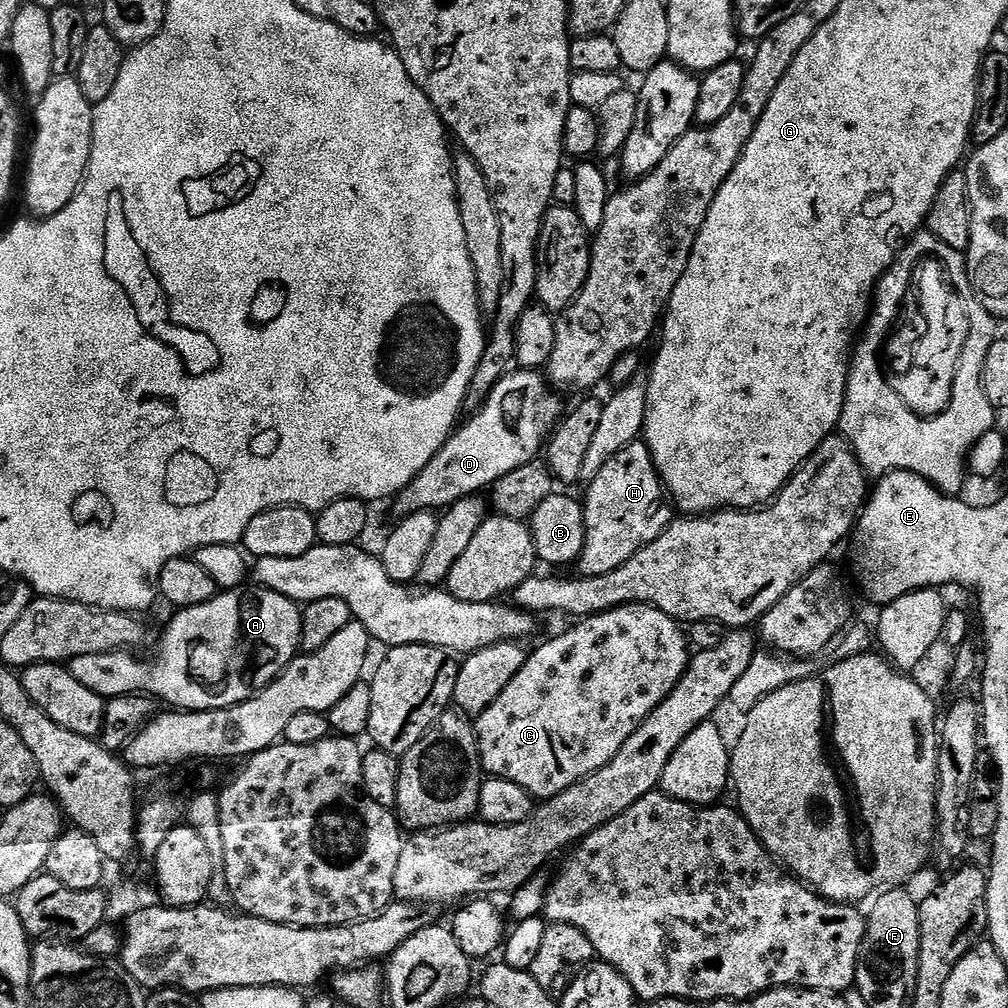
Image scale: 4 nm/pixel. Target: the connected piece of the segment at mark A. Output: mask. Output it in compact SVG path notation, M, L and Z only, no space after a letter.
M245 586L243 588L229 588L227 590L221 591L216 597L210 602L202 602L202 606L190 606L189 608L179 609L175 613L176 617L173 618L172 621L169 622L168 625L164 628L164 633L160 636L160 645L156 648L156 657L153 660L144 660L140 661L136 654L133 654L128 650L121 650L118 652L103 652L102 654L82 654L78 658L74 658L73 660L67 661L66 667L70 674L74 674L74 679L77 680L81 684L81 686L86 686L86 690L90 690L95 696L103 696L105 698L111 698L114 696L139 696L141 694L146 696L151 696L155 698L157 701L163 702L165 700L165 705L171 706L176 710L183 710L185 712L209 712L210 710L214 710L215 708L232 708L236 704L241 704L242 702L246 702L252 696L257 696L260 691L262 691L266 686L270 686L277 680L281 674L286 670L286 666L290 666L290 662L295 660L298 653L301 651L300 647L300 635L302 634L302 608L301 605L295 604L290 598L282 598L282 594L274 594L274 590L266 590L265 588L261 588L259 586Z

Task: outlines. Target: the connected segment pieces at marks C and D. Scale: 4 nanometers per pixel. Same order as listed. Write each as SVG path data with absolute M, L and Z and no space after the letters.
M623 604L620 608L599 612L597 616L583 617L579 622L573 624L576 625L569 632L564 632L561 636L546 641L541 648L533 647L528 661L522 666L522 670L518 670L518 674L514 674L510 686L506 686L506 690L502 690L502 694L498 694L498 698L493 704L474 720L476 740L480 743L480 762L483 771L489 777L509 780L522 786L522 790L526 790L540 802L549 800L551 796L562 794L562 790L574 786L598 770L602 770L602 766L606 766L606 762L610 762L610 758L614 758L614 754L618 754L618 750L622 750L622 746L626 746L626 738L630 738L630 734L634 734L634 730L638 730L638 726L642 726L644 719L669 696L674 690L674 686L678 686L682 674L688 669L690 659L690 645L685 629L672 617L667 616L665 612L651 608L648 604Z
M518 368L505 373L484 399L483 406L453 431L436 457L391 501L395 519L401 521L419 512L446 509L462 498L483 493L483 488L491 489L510 470L518 470L518 466L537 459L546 434L562 419L562 408L560 412L555 395L545 375L535 369Z

